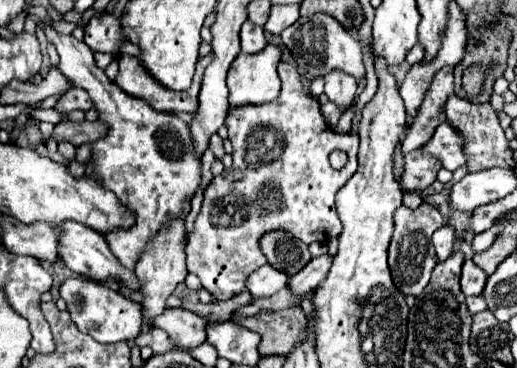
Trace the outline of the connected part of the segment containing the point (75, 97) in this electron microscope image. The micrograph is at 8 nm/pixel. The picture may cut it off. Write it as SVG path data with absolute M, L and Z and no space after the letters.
M72 86L62 98L60 102L56 104L56 110L58 112L72 112L72 110L90 110L92 108L92 100L90 96L86 94L84 88L78 88L78 86Z

